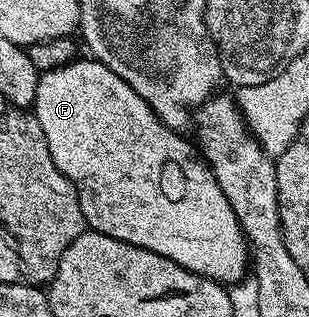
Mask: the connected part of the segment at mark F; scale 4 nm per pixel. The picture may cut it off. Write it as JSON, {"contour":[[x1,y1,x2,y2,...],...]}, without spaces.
{"contour":[[81,57,64,67,41,73,34,113,38,124,42,124,42,132,48,141,50,156,54,160,54,164,67,176,72,187,76,189,87,229,97,230,98,233,110,236,114,240,122,240,126,244,134,244,138,248,146,248,150,252,158,252,158,256,166,256,166,260,174,260,174,264,221,284,235,284,244,281,246,278,244,269,247,266,249,269,250,266,250,247,244,237,244,229,234,216,234,208,230,208,230,200,226,200,226,192,222,192,218,180,212,175,212,167,202,160,197,147,191,141,188,143,182,135,175,134,172,131,175,129,152,109,152,105,142,96,138,96,138,92,134,92,134,88,130,88,130,84,126,84,126,80,122,80,122,76,113,72,104,61,91,62,90,59]]}

